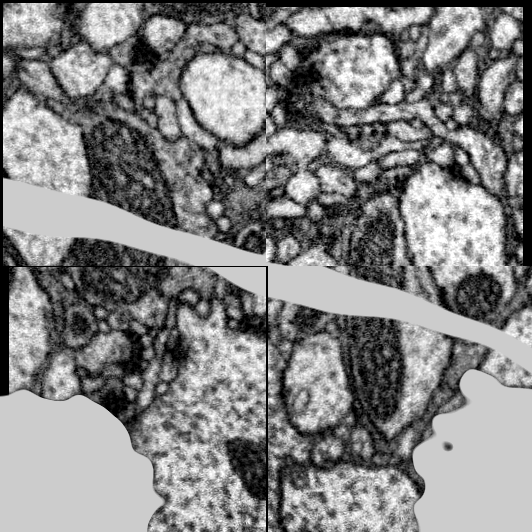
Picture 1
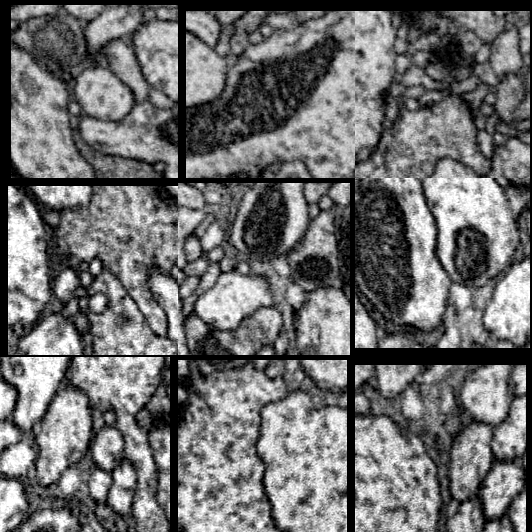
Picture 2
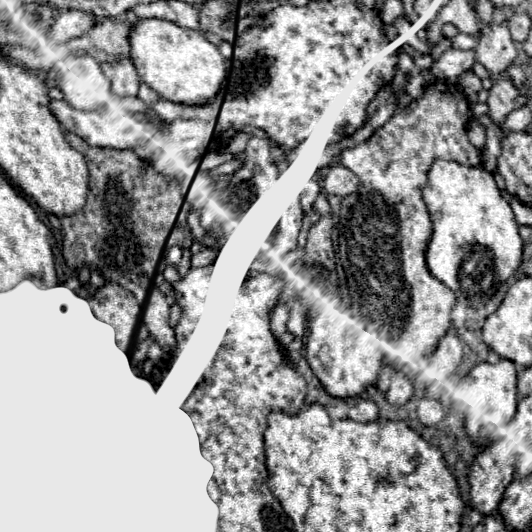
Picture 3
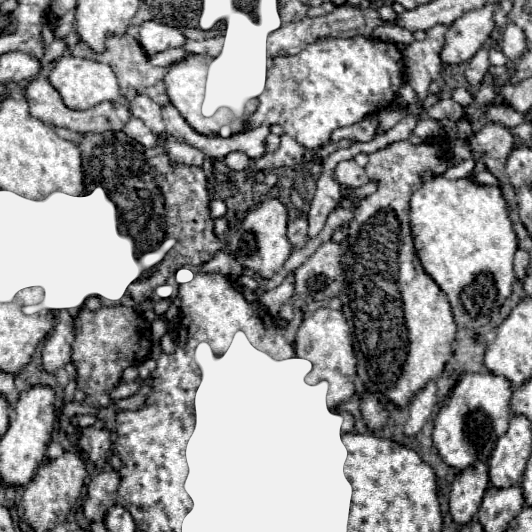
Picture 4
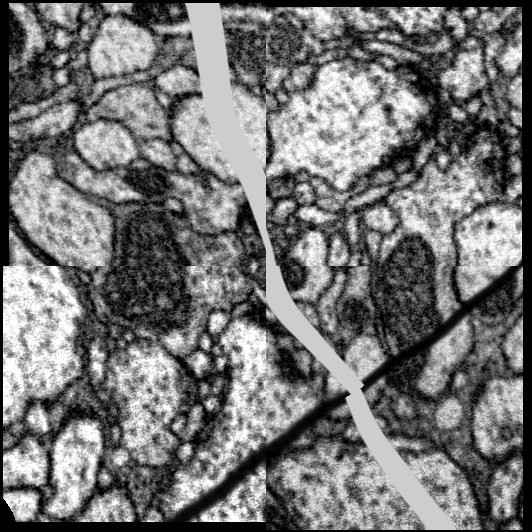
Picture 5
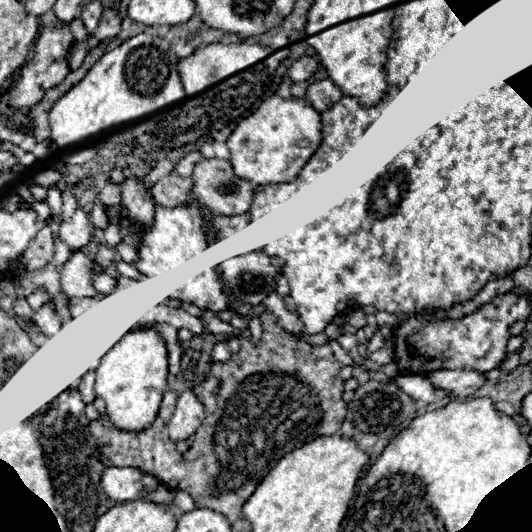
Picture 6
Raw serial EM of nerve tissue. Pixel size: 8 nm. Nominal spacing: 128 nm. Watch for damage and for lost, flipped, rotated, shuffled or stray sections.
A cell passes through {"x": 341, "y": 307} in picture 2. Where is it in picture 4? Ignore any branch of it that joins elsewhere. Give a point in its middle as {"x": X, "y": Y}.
{"x": 327, "y": 365}

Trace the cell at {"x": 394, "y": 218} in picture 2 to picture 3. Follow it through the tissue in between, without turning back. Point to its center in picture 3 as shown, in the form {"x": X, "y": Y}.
{"x": 383, "y": 229}

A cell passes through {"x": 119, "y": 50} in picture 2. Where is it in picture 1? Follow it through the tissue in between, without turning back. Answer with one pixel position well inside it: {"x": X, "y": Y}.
{"x": 168, "y": 127}

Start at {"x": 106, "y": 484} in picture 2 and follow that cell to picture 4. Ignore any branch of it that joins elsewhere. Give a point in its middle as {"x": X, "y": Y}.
{"x": 121, "y": 525}

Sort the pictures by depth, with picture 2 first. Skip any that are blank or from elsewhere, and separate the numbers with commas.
2, 3, 5, 4, 1, 6

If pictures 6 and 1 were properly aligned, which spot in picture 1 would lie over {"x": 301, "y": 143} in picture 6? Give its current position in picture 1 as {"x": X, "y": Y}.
{"x": 297, "y": 411}

